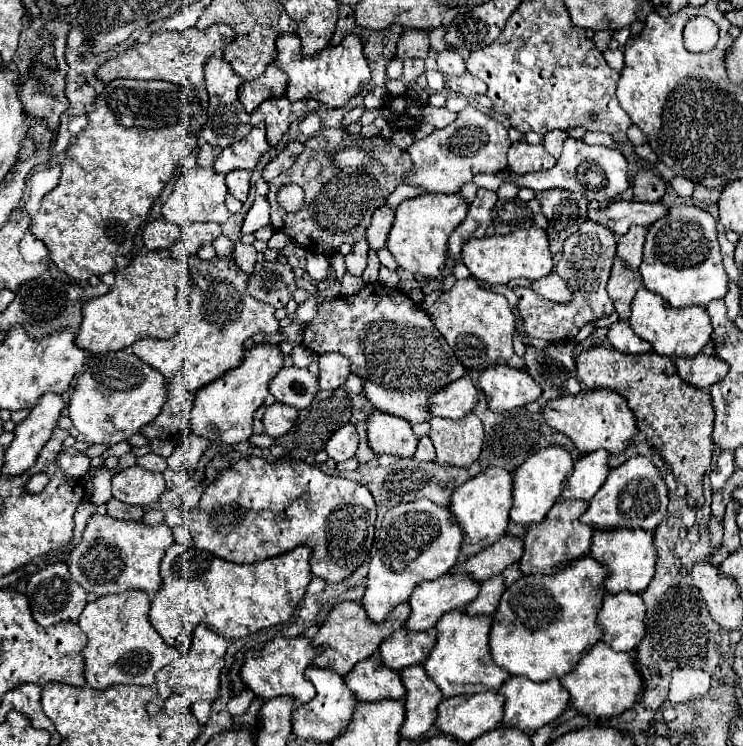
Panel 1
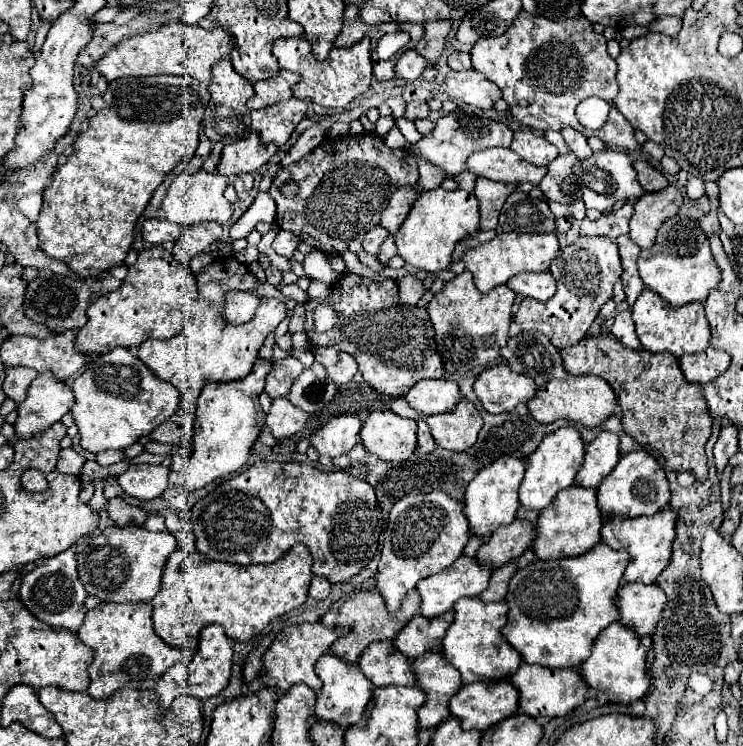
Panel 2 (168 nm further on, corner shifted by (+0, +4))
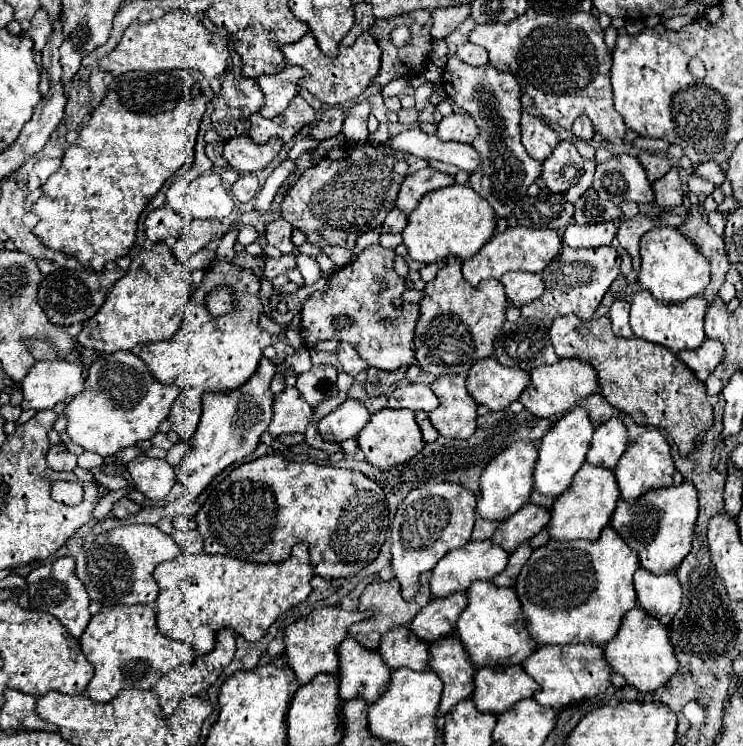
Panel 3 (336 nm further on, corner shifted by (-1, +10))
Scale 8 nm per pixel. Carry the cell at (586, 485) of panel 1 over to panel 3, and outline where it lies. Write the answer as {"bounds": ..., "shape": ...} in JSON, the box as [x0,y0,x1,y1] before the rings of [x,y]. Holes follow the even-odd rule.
{"bounds":[586,417,628,469],"shape":[[[614,417],[614,419],[596,427],[586,461],[596,467],[614,469],[620,455],[626,451],[626,447],[628,447],[626,427],[620,419]]]}

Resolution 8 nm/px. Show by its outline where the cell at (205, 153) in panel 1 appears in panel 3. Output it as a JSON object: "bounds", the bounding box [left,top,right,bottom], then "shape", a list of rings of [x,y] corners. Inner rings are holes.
{"bounds":[206,143,226,167],"shape":[[[208,143],[206,145],[206,155],[210,157],[210,161],[216,165],[216,167],[226,167],[226,161],[222,157],[222,145],[224,143]]]}

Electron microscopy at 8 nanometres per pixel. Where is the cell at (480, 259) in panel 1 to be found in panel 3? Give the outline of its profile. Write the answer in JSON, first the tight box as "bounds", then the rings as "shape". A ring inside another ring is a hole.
{"bounds":[462,227,562,285],"shape":[[[508,227],[496,233],[474,257],[462,261],[462,273],[470,285],[478,285],[484,279],[500,279],[508,271],[530,271],[540,273],[562,249],[562,237],[556,229],[530,229],[530,227]]]}

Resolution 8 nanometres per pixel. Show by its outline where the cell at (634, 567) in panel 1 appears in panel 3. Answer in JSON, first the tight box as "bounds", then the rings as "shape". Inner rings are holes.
{"bounds":[610,481,698,575],"shape":[[[684,481],[678,487],[670,485],[664,489],[648,491],[636,503],[618,501],[618,507],[612,515],[610,527],[638,553],[640,565],[654,575],[676,571],[682,559],[690,551],[694,523],[698,517],[698,491],[692,483]]]}

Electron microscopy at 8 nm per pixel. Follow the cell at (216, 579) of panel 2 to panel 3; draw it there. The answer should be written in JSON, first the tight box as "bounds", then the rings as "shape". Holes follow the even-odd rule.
{"bounds":[154,543,314,655],"shape":[[[296,543],[286,561],[266,563],[266,565],[246,563],[228,555],[180,553],[176,559],[164,561],[154,569],[154,579],[160,587],[160,595],[156,599],[156,623],[162,635],[192,645],[192,649],[198,651],[200,655],[208,653],[214,647],[216,631],[222,627],[230,627],[246,641],[258,641],[260,637],[264,637],[266,629],[276,621],[280,613],[302,603],[312,593],[312,587],[310,587],[312,577],[314,577],[314,571],[310,565],[306,543]]]}

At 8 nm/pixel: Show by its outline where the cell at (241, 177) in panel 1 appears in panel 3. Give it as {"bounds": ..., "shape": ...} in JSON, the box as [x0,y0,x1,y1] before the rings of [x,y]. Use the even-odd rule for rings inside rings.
{"bounds":[232,173,260,203],"shape":[[[248,173],[248,175],[242,175],[234,185],[232,185],[232,195],[240,201],[240,203],[248,203],[250,199],[256,197],[260,189],[260,183],[258,183],[258,177],[254,173]]]}

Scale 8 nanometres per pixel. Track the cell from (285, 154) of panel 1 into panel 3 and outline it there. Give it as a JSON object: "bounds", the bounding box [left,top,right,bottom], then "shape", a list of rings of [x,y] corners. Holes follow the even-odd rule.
{"bounds":[308,107,344,141],"shape":[[[330,107],[330,109],[322,111],[322,119],[312,127],[308,139],[324,141],[324,139],[336,137],[340,133],[340,129],[342,129],[342,123],[344,123],[344,109]]]}

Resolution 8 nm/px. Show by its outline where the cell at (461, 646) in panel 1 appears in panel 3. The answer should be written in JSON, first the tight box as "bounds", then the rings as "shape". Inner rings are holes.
{"bounds":[456,581,536,667],"shape":[[[474,581],[466,593],[468,605],[456,621],[456,631],[472,665],[496,667],[502,661],[506,661],[506,665],[522,663],[536,649],[536,643],[528,637],[516,591],[500,589],[488,581]]]}

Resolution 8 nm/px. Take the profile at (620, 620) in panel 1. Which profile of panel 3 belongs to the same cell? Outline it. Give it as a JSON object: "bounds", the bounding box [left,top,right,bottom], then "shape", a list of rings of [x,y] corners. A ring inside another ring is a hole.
{"bounds":[634,567,682,619],"shape":[[[640,567],[634,573],[634,589],[638,607],[642,607],[654,619],[662,619],[666,615],[672,617],[676,609],[680,609],[682,589],[674,573],[654,575]]]}

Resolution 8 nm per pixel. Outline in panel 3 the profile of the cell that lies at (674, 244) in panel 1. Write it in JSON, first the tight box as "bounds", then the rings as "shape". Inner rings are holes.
{"bounds":[638,227,710,303],"shape":[[[654,227],[640,241],[642,271],[638,281],[644,289],[654,293],[660,301],[682,303],[696,297],[710,283],[710,261],[700,253],[696,243],[680,233],[676,227]]]}

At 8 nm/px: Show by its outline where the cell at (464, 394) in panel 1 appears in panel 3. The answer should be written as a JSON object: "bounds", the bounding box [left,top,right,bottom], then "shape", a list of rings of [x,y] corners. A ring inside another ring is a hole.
{"bounds":[388,383,438,411],"shape":[[[412,383],[406,387],[398,387],[388,397],[388,407],[392,409],[412,409],[412,411],[432,411],[438,407],[438,397],[424,383]]]}

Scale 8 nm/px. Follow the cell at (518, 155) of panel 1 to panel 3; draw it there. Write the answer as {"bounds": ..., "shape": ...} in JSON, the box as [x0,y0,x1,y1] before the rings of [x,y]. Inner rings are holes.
{"bounds":[522,113,560,161],"shape":[[[522,113],[522,145],[526,149],[526,153],[536,159],[536,161],[544,161],[546,157],[552,155],[552,151],[556,149],[556,145],[560,143],[558,133],[548,127],[542,119],[530,115],[530,113]]]}

